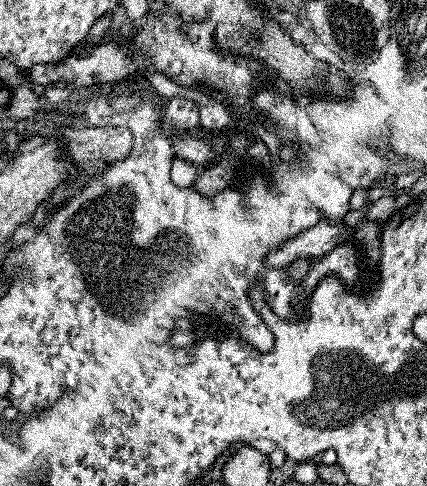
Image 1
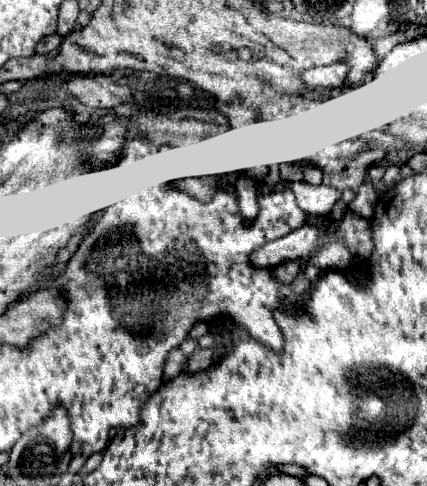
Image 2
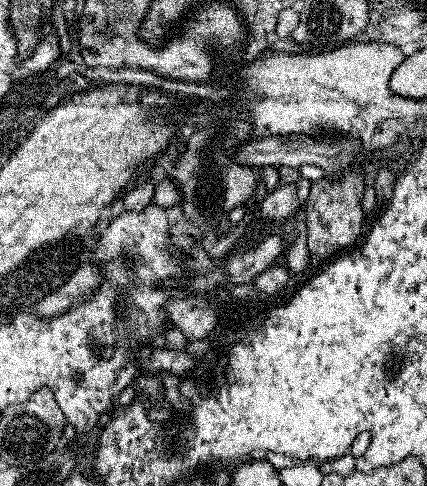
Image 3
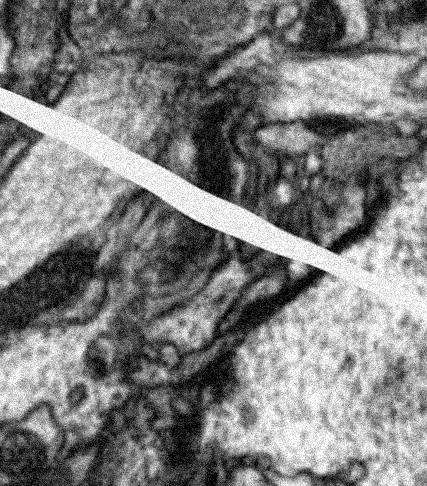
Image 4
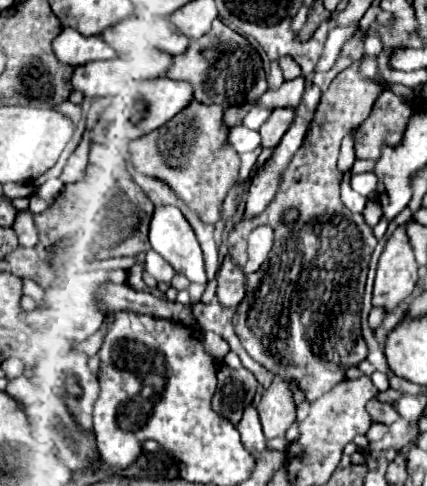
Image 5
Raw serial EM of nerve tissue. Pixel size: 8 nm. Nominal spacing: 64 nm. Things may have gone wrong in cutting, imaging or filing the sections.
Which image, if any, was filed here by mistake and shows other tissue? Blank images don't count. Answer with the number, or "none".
5

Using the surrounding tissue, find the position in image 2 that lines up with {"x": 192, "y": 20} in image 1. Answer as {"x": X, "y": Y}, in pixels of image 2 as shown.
{"x": 154, "y": 17}

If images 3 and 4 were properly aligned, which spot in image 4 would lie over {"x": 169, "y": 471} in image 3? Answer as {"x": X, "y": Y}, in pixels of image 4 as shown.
{"x": 175, "y": 477}

